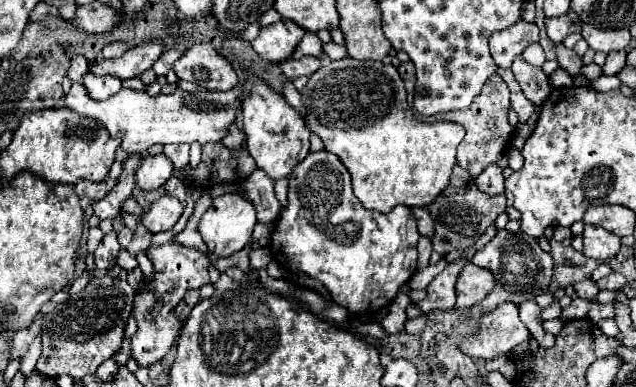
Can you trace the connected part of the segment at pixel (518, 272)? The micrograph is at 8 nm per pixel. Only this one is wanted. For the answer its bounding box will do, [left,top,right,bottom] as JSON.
[471,229,553,293]

